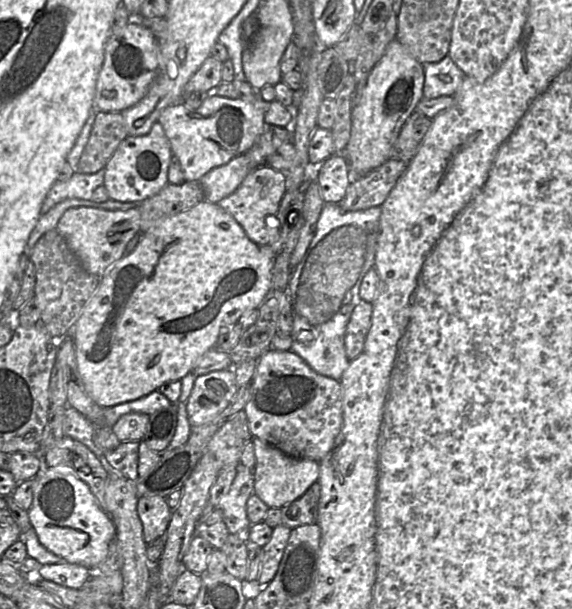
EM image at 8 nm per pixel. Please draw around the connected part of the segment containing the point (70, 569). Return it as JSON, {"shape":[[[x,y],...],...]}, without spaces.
{"shape":[[[79,564],[41,565],[32,578],[45,579],[56,584],[79,589],[90,578],[90,570]]]}

